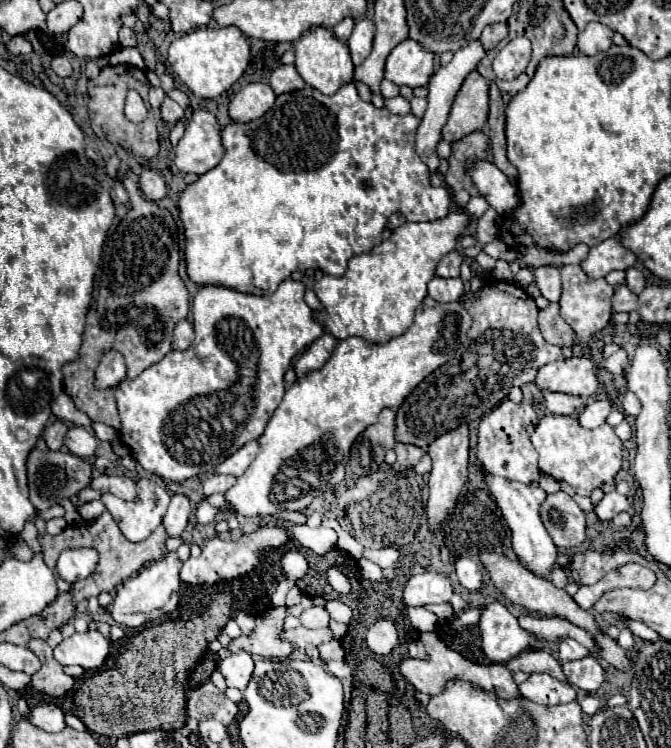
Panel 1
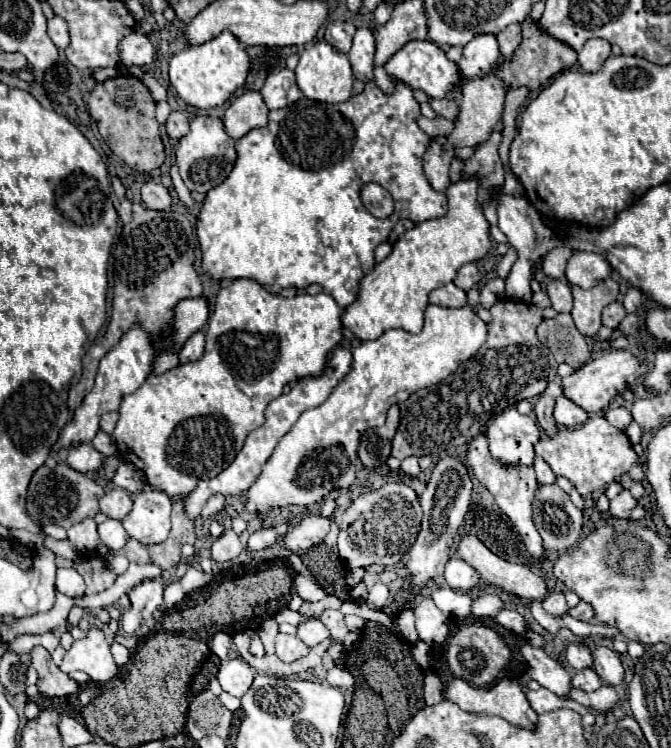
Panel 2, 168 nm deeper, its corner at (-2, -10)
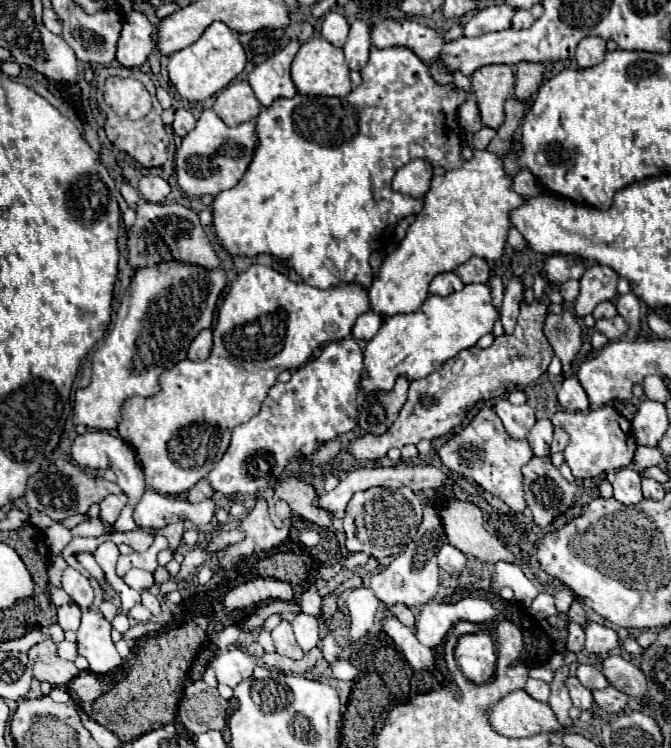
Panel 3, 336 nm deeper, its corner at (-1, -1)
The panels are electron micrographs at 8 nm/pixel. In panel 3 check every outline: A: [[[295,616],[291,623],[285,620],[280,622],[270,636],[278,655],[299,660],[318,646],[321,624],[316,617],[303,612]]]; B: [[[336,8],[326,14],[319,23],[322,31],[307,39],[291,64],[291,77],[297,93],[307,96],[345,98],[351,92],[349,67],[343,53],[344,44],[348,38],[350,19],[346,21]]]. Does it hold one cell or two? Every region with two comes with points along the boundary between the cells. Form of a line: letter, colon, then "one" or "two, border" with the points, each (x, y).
A: two, border (291, 623), (294, 638), (304, 653)
B: two, border (318, 34), (335, 46), (342, 48)

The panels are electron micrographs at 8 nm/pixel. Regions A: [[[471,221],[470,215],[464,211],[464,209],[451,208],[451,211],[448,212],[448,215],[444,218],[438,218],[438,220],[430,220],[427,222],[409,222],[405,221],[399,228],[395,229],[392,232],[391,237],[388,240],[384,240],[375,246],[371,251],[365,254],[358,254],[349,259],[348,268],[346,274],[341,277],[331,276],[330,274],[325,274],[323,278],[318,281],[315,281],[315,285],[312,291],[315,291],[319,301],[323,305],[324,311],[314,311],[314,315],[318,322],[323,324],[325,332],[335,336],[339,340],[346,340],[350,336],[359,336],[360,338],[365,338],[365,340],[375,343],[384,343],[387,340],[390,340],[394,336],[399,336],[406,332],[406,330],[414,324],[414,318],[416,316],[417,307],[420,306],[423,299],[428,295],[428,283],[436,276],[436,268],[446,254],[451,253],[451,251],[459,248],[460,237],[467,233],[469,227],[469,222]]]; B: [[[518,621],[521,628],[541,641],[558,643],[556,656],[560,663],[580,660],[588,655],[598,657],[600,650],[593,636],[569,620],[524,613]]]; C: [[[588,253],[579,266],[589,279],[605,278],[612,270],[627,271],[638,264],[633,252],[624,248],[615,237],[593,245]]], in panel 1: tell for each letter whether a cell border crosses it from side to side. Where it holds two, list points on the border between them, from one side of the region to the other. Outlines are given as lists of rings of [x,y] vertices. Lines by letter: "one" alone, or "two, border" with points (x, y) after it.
A: one
B: two, border (557, 642), (564, 637), (572, 637), (590, 654)
C: one

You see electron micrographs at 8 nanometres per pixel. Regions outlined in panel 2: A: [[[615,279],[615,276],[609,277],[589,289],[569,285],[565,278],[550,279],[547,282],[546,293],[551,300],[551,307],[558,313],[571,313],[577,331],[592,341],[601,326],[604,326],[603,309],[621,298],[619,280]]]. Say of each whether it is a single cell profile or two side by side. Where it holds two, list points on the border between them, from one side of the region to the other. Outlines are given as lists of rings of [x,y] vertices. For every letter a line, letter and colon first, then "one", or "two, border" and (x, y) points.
A: two, border (570, 285), (569, 288), (573, 301), (570, 312)

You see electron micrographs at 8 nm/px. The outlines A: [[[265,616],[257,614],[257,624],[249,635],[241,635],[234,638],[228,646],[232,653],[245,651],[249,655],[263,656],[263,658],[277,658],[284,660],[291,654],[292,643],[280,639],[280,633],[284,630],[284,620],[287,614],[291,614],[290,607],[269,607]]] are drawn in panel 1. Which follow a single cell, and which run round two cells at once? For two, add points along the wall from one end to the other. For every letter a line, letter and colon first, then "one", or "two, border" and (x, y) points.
A: one

